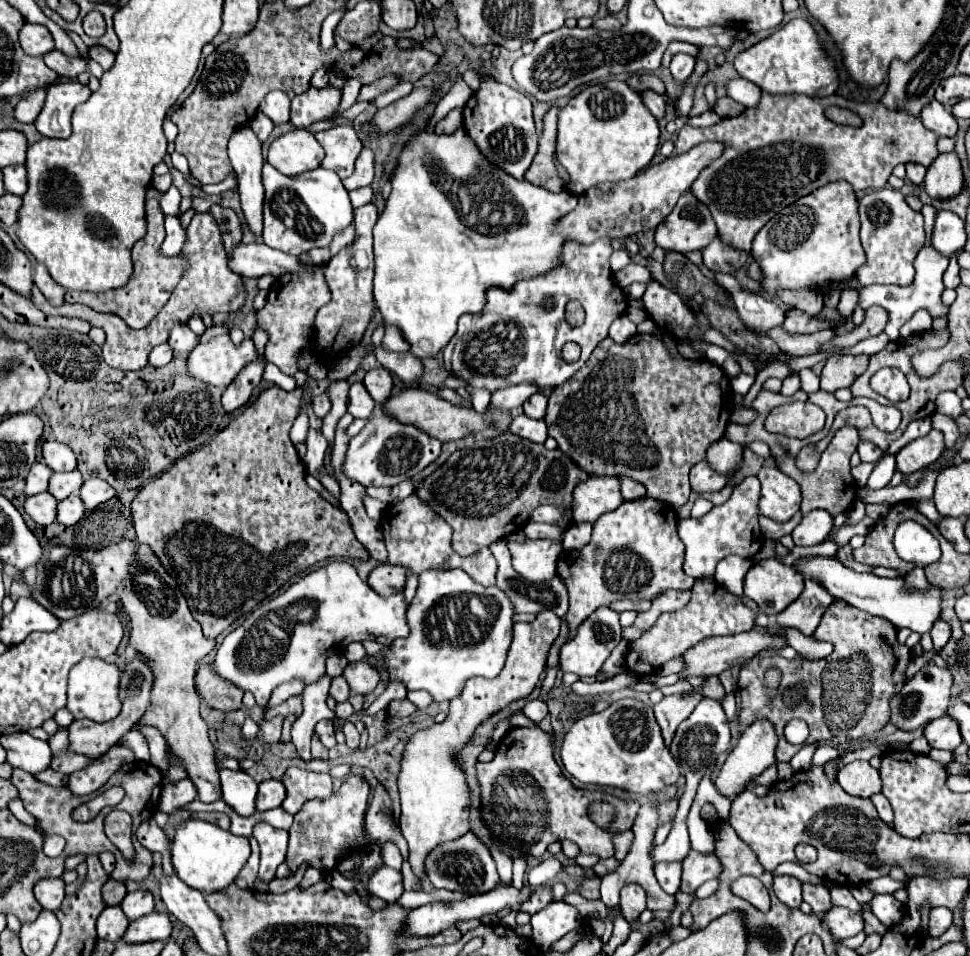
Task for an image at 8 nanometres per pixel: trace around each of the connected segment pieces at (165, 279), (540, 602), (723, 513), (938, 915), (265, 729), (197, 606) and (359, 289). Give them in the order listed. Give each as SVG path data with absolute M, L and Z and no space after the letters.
M150 187L146 193L146 221L148 221L148 233L134 245L132 249L132 261L134 261L134 273L126 287L112 289L106 293L80 293L80 291L68 291L66 301L68 303L84 303L92 307L94 311L106 311L122 317L132 329L146 327L166 305L172 289L178 285L178 279L182 277L184 269L188 267L188 257L182 253L168 257L160 253L160 245L164 241L164 213L160 209L160 197L162 191Z
M506 539L494 541L490 545L498 561L496 587L502 589L516 613L538 613L542 609L552 609L556 615L566 615L568 611L568 591L560 581L560 587L546 587L542 583L530 583L522 579L512 567L512 555L508 553Z
M744 477L732 491L730 499L724 505L712 507L700 519L680 519L678 535L686 545L686 575L698 579L714 575L714 567L720 559L728 555L740 555L752 559L762 547L762 533L758 527L758 497L760 497L760 481L758 477Z
M934 907L932 913L930 913L930 935L932 937L940 937L950 925L952 925L952 911L946 909L946 907Z
M276 717L272 721L260 721L260 731L264 735L266 743L276 743L280 741L280 731L282 731L282 717Z
M276 385L262 389L244 413L230 421L210 445L180 457L172 469L148 481L132 501L136 539L148 543L168 571L176 571L180 589L184 589L190 611L202 625L206 639L216 639L236 619L254 611L262 599L278 593L302 569L332 557L360 561L370 557L356 539L348 515L322 499L304 481L304 463L290 441L300 399L302 389L284 391Z
M368 203L354 213L356 223L356 239L352 245L344 247L336 257L332 257L324 267L326 283L332 291L332 301L318 309L314 319L312 347L318 355L318 363L324 367L334 367L338 359L354 345L358 345L364 337L364 331L374 313L374 297L372 297L372 277L374 277L374 253L372 253L372 229L378 221L378 209L374 203Z

